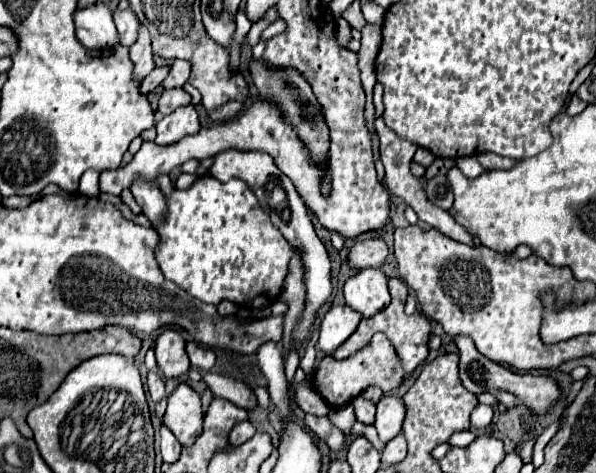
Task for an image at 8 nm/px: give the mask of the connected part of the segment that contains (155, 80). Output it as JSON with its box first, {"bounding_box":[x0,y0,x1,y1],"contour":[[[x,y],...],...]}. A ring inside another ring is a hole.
{"bounding_box":[140,67,166,95],"contour":[[[158,67],[158,69],[154,69],[154,71],[140,83],[140,91],[142,91],[142,95],[150,95],[150,93],[162,83],[164,77],[166,77],[166,67]]]}

